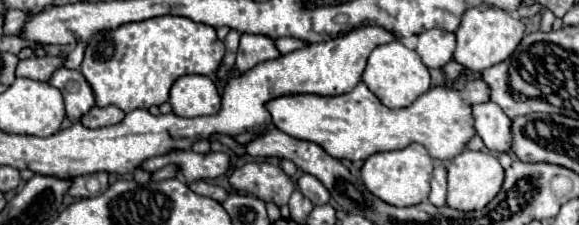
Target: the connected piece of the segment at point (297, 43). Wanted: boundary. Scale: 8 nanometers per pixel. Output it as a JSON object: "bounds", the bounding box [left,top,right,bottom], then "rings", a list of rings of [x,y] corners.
{"bounds":[275,37,309,53],"rings":[[[281,37],[281,39],[275,41],[275,43],[277,43],[277,49],[279,49],[281,53],[291,53],[291,51],[297,51],[297,49],[309,45],[309,43],[301,41],[301,39],[293,39],[293,37]]]}

